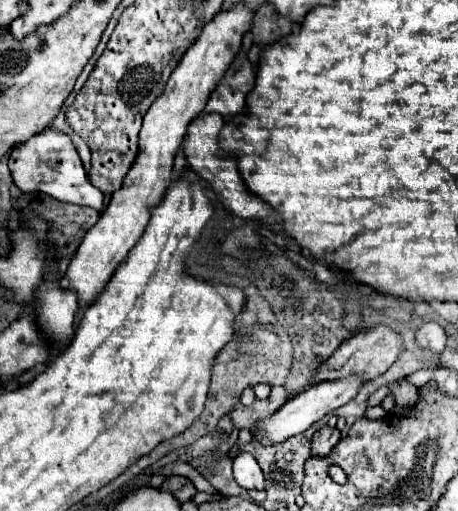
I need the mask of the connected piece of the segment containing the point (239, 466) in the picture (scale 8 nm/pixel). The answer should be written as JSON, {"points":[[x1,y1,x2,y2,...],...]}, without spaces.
{"points":[[245,451,237,453,237,457,233,459,233,477,235,477,237,485,247,491,263,489,263,471,259,469,257,461]]}

